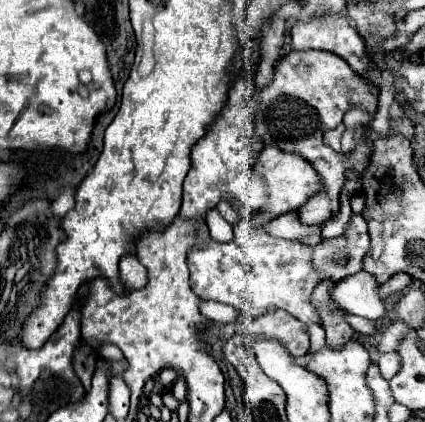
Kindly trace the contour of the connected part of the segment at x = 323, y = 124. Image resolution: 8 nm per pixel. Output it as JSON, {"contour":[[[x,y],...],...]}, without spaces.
{"contour":[[[306,50],[306,52],[290,52],[284,56],[276,68],[272,82],[256,96],[254,104],[254,126],[260,134],[264,146],[276,146],[282,152],[300,154],[306,158],[320,176],[320,190],[308,198],[304,206],[296,210],[298,220],[302,224],[318,224],[316,218],[322,222],[334,216],[332,208],[340,208],[340,192],[348,180],[348,172],[356,172],[358,176],[364,174],[366,166],[370,164],[370,142],[360,142],[350,154],[336,152],[324,142],[324,132],[342,124],[342,116],[352,108],[362,108],[370,116],[378,110],[378,96],[380,88],[364,80],[362,76],[350,70],[348,62],[332,52],[324,50]]]}

